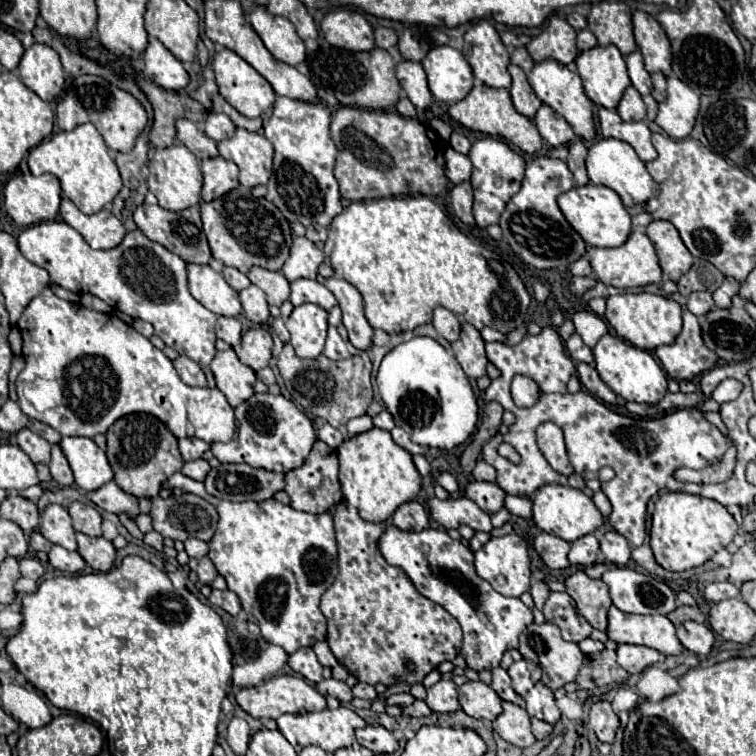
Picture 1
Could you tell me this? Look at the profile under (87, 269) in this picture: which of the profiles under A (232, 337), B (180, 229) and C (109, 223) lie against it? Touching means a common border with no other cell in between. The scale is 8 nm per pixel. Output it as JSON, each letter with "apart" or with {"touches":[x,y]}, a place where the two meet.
{"A":{"touches":[214,328]},"B":{"touches":[162,245]},"C":{"touches":[86,241]}}

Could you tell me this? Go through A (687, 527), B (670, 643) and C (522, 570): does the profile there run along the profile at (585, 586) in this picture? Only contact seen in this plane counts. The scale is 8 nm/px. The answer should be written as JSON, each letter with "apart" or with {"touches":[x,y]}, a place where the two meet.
{"A":"apart","B":{"touches":[607,617]},"C":"apart"}

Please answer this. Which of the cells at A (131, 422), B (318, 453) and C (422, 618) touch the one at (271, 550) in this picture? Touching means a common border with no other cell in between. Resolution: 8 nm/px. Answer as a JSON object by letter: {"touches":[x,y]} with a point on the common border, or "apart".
{"A":{"touches":[170,476]},"B":{"touches":[306,511]},"C":{"touches":[334,578]}}

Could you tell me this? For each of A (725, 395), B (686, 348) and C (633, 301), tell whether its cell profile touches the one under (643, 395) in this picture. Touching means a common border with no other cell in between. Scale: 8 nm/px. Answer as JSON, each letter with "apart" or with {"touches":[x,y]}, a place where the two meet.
{"A":"apart","B":{"touches":[660,364]},"C":{"touches":[630,342]}}

